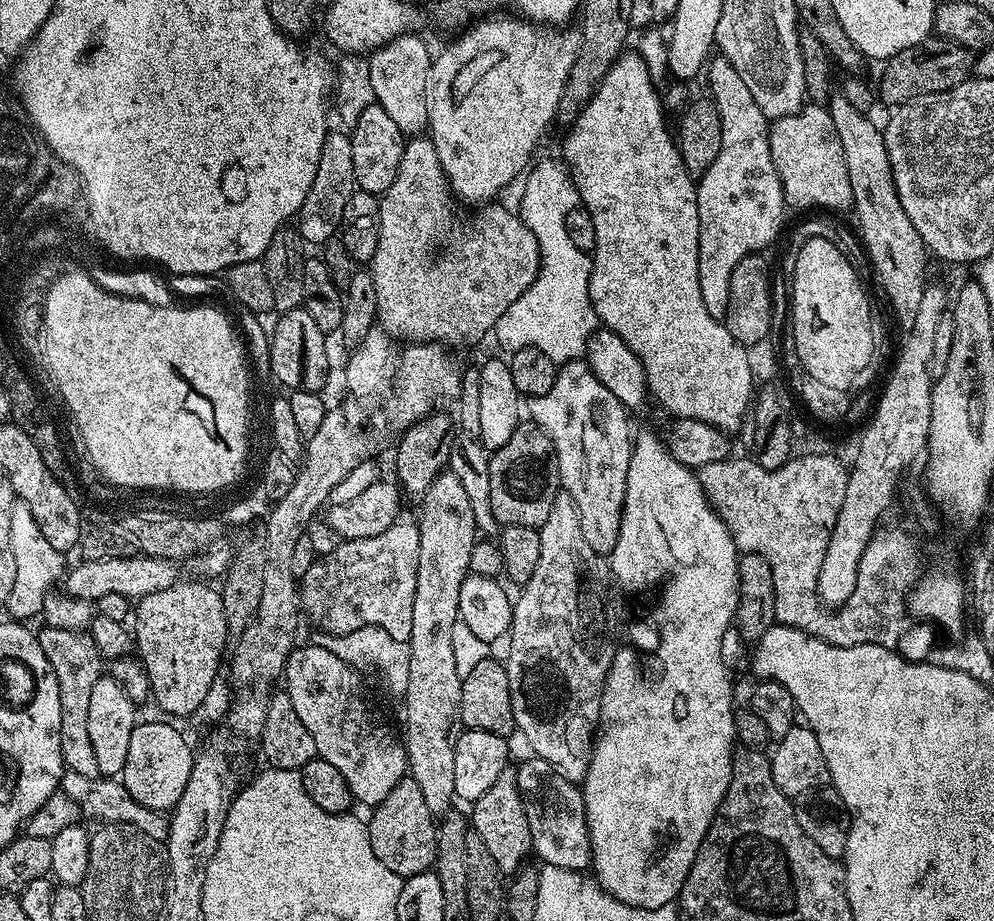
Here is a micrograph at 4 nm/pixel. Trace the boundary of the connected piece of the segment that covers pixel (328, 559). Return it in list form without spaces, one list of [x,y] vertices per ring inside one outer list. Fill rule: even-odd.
[[[415,523],[391,524],[382,534],[374,538],[358,538],[337,543],[336,552],[329,556],[321,555],[313,560],[306,574],[298,580],[298,601],[303,615],[308,616],[329,637],[345,636],[365,624],[386,630],[390,638],[407,645],[410,638],[410,626],[414,618],[412,603],[416,593],[416,571],[418,570],[419,530]]]

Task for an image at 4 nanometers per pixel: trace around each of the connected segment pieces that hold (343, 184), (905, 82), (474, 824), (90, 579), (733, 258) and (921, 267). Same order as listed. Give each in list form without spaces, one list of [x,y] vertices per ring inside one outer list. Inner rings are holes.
[[[329,131],[328,137],[322,142],[322,158],[318,158],[318,174],[314,174],[314,186],[310,186],[310,194],[306,194],[306,202],[302,202],[298,213],[298,233],[301,241],[308,243],[309,240],[316,246],[323,246],[327,240],[333,239],[339,233],[346,202],[350,202],[350,198],[358,190],[351,145],[347,131]]]
[[[929,38],[918,46],[910,46],[898,54],[888,57],[880,76],[878,96],[881,101],[899,106],[914,98],[922,98],[931,92],[950,90],[958,86],[972,72],[973,53],[943,38]]]
[[[505,770],[498,774],[494,786],[490,786],[482,798],[475,800],[471,808],[471,827],[480,835],[482,842],[486,842],[486,850],[490,850],[501,873],[515,874],[527,861],[524,859],[533,855],[530,822],[526,822],[526,810],[522,810],[522,794],[518,790],[515,771]]]
[[[137,554],[122,558],[106,558],[105,560],[79,561],[77,568],[69,567],[62,583],[65,584],[67,595],[81,602],[95,602],[102,594],[122,594],[129,598],[139,598],[146,594],[154,594],[158,590],[166,590],[171,584],[177,583],[177,565],[171,560],[154,558]]]
[[[719,54],[713,55],[706,65],[706,76],[708,72],[708,88],[711,99],[714,101],[718,114],[722,118],[722,150],[718,150],[718,158],[714,158],[714,166],[710,166],[710,170],[706,170],[704,176],[699,177],[696,185],[696,193],[698,194],[698,222],[700,223],[700,241],[698,242],[698,286],[702,286],[702,302],[706,305],[712,317],[716,320],[723,320],[726,314],[726,306],[730,302],[730,274],[734,274],[734,266],[738,266],[738,262],[742,262],[742,258],[753,254],[760,254],[765,251],[767,244],[772,244],[776,240],[776,235],[780,232],[780,227],[784,224],[784,212],[786,213],[786,205],[784,202],[784,191],[782,190],[782,182],[778,178],[778,170],[774,166],[774,158],[770,158],[770,142],[768,141],[768,130],[770,127],[769,117],[758,106],[758,102],[754,102],[754,94],[750,94],[750,89],[746,87],[746,82],[742,82],[742,78],[738,75],[738,70],[734,70],[734,66],[730,66],[730,62],[726,57]]]
[[[842,94],[832,95],[826,107],[830,118],[834,118],[834,130],[838,130],[838,138],[842,141],[846,170],[850,170],[852,208],[856,212],[856,224],[860,227],[868,260],[880,279],[880,288],[889,306],[896,311],[901,325],[907,326],[914,322],[914,314],[918,314],[918,306],[922,302],[926,283],[924,274],[930,261],[928,247],[922,242],[918,230],[914,230],[914,222],[910,222],[906,210],[902,210],[881,125],[876,125],[871,115],[857,110]]]

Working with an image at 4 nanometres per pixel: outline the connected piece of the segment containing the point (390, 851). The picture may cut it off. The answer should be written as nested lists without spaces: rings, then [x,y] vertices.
[[[405,778],[382,798],[380,804],[371,809],[372,817],[367,817],[368,837],[374,855],[382,866],[394,870],[401,878],[429,871],[436,863],[437,817],[433,816],[430,806],[426,806],[426,798],[418,782]]]

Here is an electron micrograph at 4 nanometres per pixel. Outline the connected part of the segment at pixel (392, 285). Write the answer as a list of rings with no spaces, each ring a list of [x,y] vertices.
[[[416,134],[405,143],[402,150],[402,162],[398,162],[398,174],[394,174],[394,182],[385,190],[384,195],[379,197],[380,213],[378,222],[378,246],[374,250],[370,261],[370,271],[374,278],[374,294],[376,295],[376,318],[379,327],[383,328],[389,336],[400,342],[435,342],[441,346],[452,346],[448,344],[476,344],[484,335],[491,333],[495,329],[498,318],[522,298],[534,282],[534,278],[540,269],[540,251],[538,250],[538,238],[530,234],[530,226],[520,219],[515,211],[512,212],[500,202],[489,202],[479,209],[480,212],[472,221],[469,222],[468,228],[456,228],[452,232],[452,204],[454,205],[454,193],[448,186],[448,179],[438,162],[438,150],[434,150],[432,137],[427,134]]]

